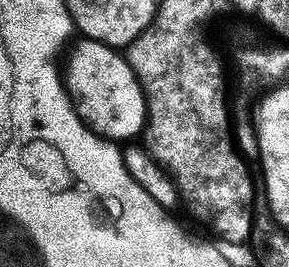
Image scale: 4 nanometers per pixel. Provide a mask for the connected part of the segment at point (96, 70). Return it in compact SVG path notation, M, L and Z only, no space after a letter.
M97 40L79 41L76 53L66 60L66 87L76 105L76 113L91 132L106 140L121 142L145 131L146 109L144 90L127 59L117 49L108 48Z

